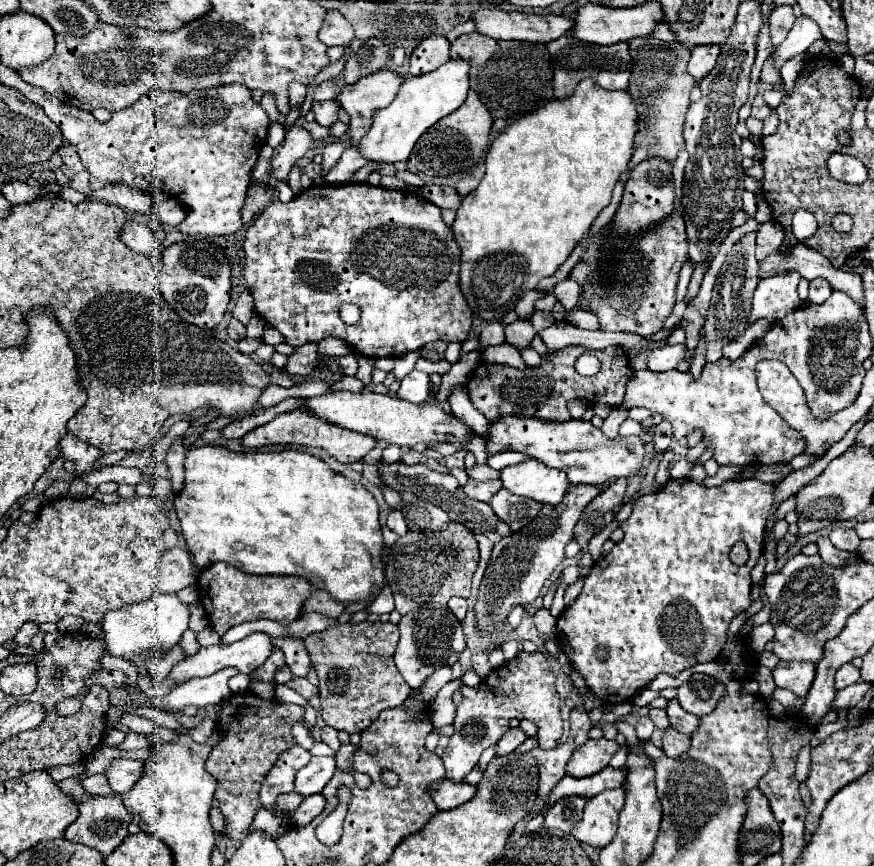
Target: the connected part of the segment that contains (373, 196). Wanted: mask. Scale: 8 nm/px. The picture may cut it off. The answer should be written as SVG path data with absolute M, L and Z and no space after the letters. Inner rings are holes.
M348 183L348 185L312 185L308 189L304 189L298 197L294 197L290 203L270 203L256 219L254 223L248 227L246 237L244 237L244 279L248 289L252 291L254 297L254 307L256 313L272 327L276 327L286 343L300 347L304 343L318 343L324 337L338 337L342 341L346 341L350 345L352 351L356 351L358 355L370 357L370 359L378 359L378 357L400 357L408 351L418 351L422 349L426 343L430 341L458 341L462 343L472 329L472 311L468 309L464 295L458 287L458 271L460 271L460 247L454 241L454 233L452 229L442 221L440 209L436 205L432 205L430 201L426 201L420 195L408 195L402 191L390 191L384 187L370 187L364 183ZM342 303L354 303L358 305L358 309L362 311L362 317L356 325L346 325L338 311Z

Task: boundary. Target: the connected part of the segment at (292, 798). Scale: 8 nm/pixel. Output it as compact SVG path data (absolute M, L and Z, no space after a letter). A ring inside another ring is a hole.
M288 793L288 795L282 795L282 797L278 797L278 805L282 807L282 809L286 809L286 811L290 811L290 813L294 813L294 809L300 805L300 801L302 801L302 795L298 795L298 793Z

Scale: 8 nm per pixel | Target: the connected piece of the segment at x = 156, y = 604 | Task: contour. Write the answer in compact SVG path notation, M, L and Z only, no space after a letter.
M154 593L142 603L132 603L124 605L122 609L108 611L102 621L102 631L104 631L104 643L110 655L122 657L128 661L134 661L142 665L148 655L156 649L172 649L174 645L180 643L182 633L188 629L188 605L178 601L174 593Z

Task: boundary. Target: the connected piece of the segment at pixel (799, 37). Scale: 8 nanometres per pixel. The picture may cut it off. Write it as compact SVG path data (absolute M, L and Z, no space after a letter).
M798 17L792 31L784 39L784 43L778 45L774 49L774 53L770 55L770 61L774 63L774 69L780 71L780 67L786 61L790 61L792 57L806 51L816 39L822 39L822 33L820 33L818 25L814 21L810 21L810 19L806 19L806 17Z

